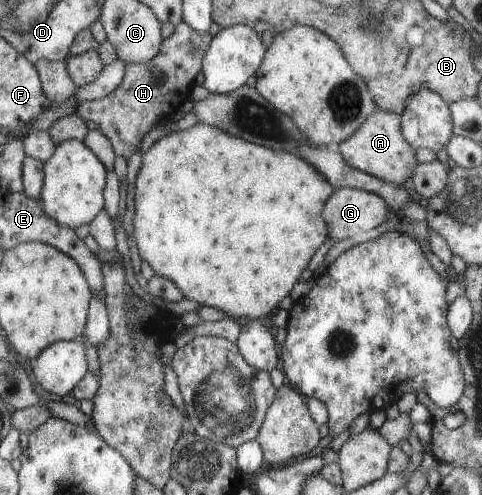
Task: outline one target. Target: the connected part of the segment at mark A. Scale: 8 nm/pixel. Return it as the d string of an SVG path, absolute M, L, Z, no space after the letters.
M374 111L348 140L337 145L337 152L351 168L356 168L395 187L401 187L401 183L418 165L413 157L415 151L404 141L400 117L389 111Z

